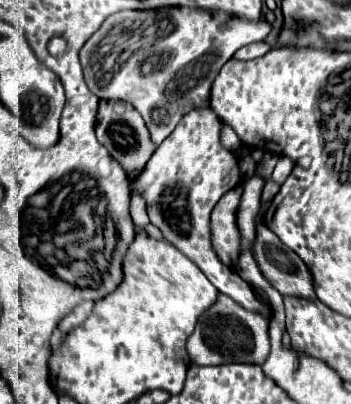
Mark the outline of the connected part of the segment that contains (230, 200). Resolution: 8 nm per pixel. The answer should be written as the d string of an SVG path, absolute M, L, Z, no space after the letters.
M241 187L231 189L224 194L210 215L212 247L214 247L216 255L230 267L234 267L238 263L240 233L236 227L236 209L238 209L241 195Z

